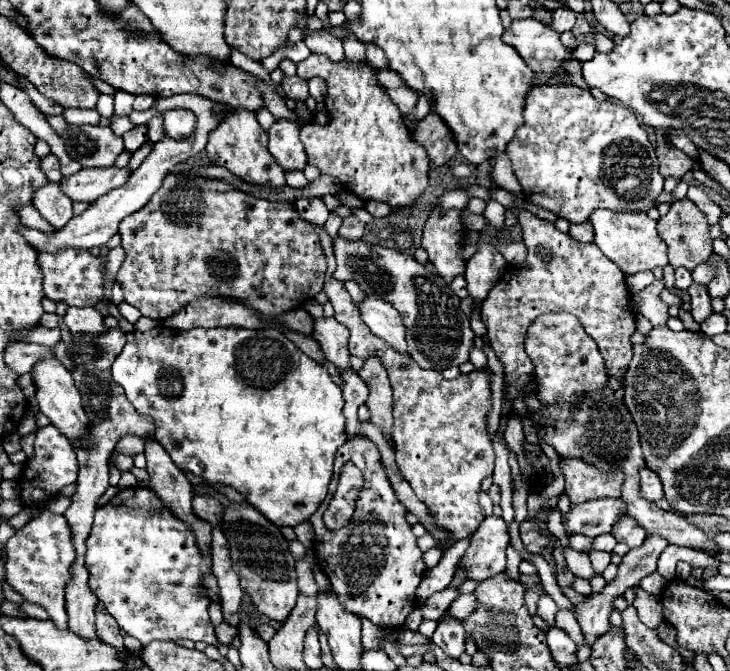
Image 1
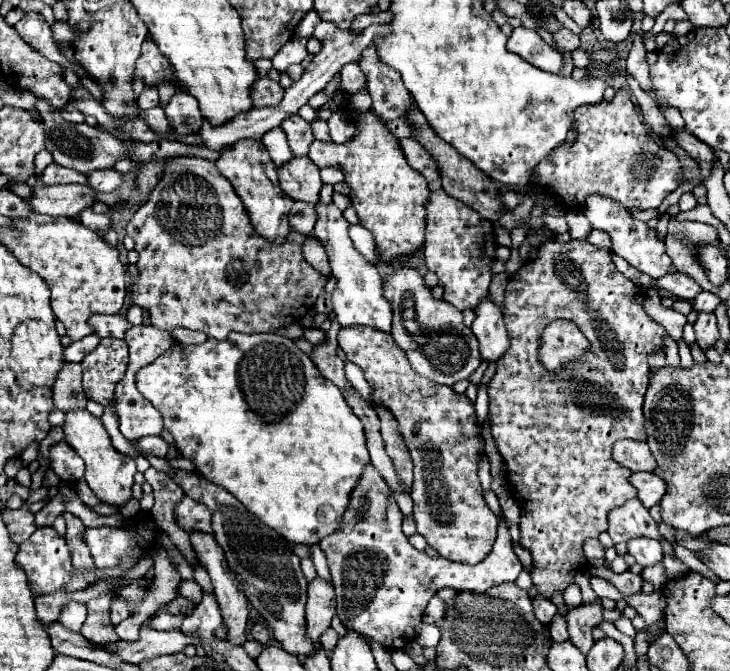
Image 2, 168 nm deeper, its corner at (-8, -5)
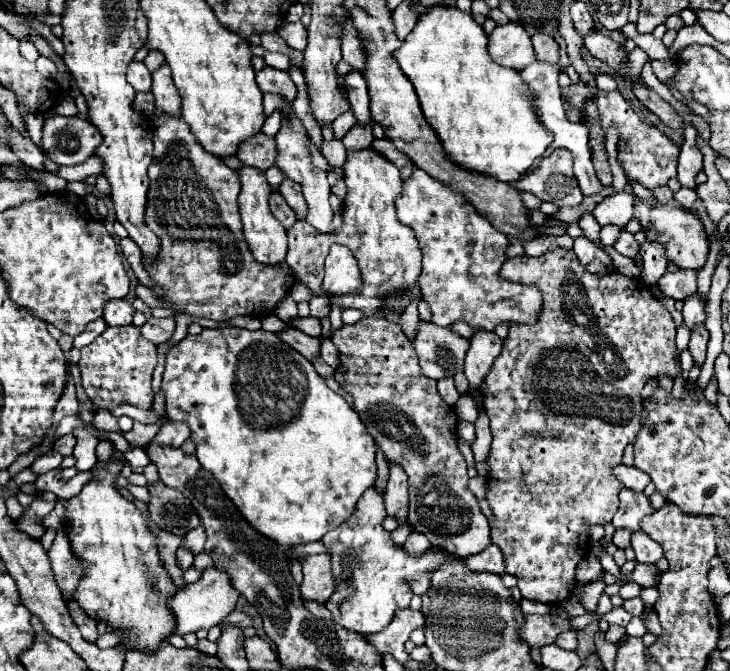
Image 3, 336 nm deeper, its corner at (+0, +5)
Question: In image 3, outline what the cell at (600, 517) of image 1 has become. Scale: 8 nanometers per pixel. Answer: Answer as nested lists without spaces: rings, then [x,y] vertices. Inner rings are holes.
[[[622,488],[620,492],[620,508],[612,520],[614,528],[628,528],[632,532],[640,530],[640,520],[655,510],[649,498],[642,492],[632,492],[630,488]]]

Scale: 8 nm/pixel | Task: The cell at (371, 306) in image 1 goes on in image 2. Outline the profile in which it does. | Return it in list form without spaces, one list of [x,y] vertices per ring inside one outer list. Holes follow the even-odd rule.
[[[316,204],[318,222],[312,230],[314,238],[318,238],[328,256],[332,266],[332,276],[336,278],[336,290],[332,292],[332,308],[340,322],[340,326],[372,326],[384,332],[390,332],[392,316],[390,316],[390,304],[384,300],[382,294],[382,278],[374,264],[370,264],[358,250],[354,248],[350,236],[348,236],[348,222],[344,220],[342,212],[334,204]]]

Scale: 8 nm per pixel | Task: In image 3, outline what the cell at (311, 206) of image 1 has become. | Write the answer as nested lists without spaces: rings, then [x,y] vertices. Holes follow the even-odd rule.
[[[274,192],[274,194],[270,196],[270,212],[280,220],[280,224],[282,224],[286,230],[292,228],[294,222],[298,220],[296,212],[294,212],[286,202],[280,202],[280,194],[278,194],[278,192]]]

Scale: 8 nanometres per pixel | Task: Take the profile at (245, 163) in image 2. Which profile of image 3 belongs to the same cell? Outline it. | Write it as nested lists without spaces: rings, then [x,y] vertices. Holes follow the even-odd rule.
[[[242,166],[242,168],[236,170],[236,174],[238,174],[240,184],[242,184],[242,190],[238,194],[238,204],[240,204],[240,216],[242,216],[244,236],[246,236],[248,248],[252,250],[252,254],[258,262],[264,262],[264,264],[278,264],[280,260],[284,262],[284,256],[286,256],[286,250],[288,250],[286,230],[272,216],[272,212],[268,208],[272,188],[270,188],[264,172],[260,168],[254,168],[254,166]]]

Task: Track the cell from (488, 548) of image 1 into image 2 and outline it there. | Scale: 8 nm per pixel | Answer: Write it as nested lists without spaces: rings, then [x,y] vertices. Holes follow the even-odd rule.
[[[366,466],[364,478],[352,492],[346,512],[348,514],[346,520],[342,520],[342,528],[320,542],[320,548],[328,560],[330,574],[340,578],[340,582],[334,584],[334,588],[340,588],[336,616],[348,630],[364,634],[384,648],[404,648],[414,640],[416,626],[422,622],[424,608],[438,588],[452,586],[454,590],[486,592],[488,588],[502,582],[514,582],[522,572],[522,564],[512,550],[510,532],[504,522],[498,526],[498,538],[490,558],[476,566],[460,562],[450,564],[450,560],[442,556],[432,558],[418,552],[404,536],[400,528],[402,512],[398,510],[386,480],[374,466]]]

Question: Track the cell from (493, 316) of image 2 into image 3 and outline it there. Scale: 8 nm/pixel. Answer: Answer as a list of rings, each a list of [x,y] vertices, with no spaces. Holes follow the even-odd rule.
[[[474,332],[474,336],[470,338],[470,350],[466,354],[464,374],[470,382],[468,392],[472,396],[480,396],[480,384],[484,382],[500,350],[502,350],[502,340],[496,336],[496,332]]]

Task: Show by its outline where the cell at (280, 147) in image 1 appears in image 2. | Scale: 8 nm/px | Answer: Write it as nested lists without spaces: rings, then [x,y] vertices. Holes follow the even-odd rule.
[[[292,158],[278,170],[280,188],[292,200],[302,200],[316,204],[320,198],[320,168],[310,162],[310,158]]]

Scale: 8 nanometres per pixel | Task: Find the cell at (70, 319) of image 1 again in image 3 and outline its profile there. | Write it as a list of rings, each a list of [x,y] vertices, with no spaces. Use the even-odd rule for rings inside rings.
[[[112,300],[112,304],[104,304],[104,322],[108,326],[126,326],[132,324],[134,306],[126,300]]]

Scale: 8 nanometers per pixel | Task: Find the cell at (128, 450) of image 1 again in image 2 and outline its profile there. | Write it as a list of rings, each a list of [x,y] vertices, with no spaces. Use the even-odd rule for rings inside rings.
[[[144,436],[144,438],[138,440],[138,444],[140,444],[142,450],[148,450],[148,452],[156,454],[158,458],[166,458],[166,454],[170,450],[170,446],[160,436]]]

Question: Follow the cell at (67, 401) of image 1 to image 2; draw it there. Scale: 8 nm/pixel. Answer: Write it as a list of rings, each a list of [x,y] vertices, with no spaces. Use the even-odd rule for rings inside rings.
[[[72,410],[66,414],[66,426],[64,426],[64,434],[66,434],[66,442],[78,452],[78,456],[86,462],[86,482],[92,488],[92,492],[98,496],[98,500],[102,504],[110,504],[116,510],[122,510],[128,500],[132,498],[132,484],[134,484],[134,474],[136,474],[136,462],[134,458],[120,454],[112,448],[110,444],[110,436],[106,432],[106,428],[102,426],[100,418],[92,416],[86,410]]]

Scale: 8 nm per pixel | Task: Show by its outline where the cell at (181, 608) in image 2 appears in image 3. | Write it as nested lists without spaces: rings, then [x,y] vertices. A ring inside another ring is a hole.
[[[218,568],[204,570],[202,578],[196,584],[186,584],[178,588],[176,594],[172,594],[172,598],[168,598],[170,612],[174,614],[174,620],[176,620],[174,634],[186,636],[190,632],[198,632],[200,628],[210,628],[220,624],[234,610],[238,596],[240,594],[232,588],[230,578],[224,572],[220,572]]]

